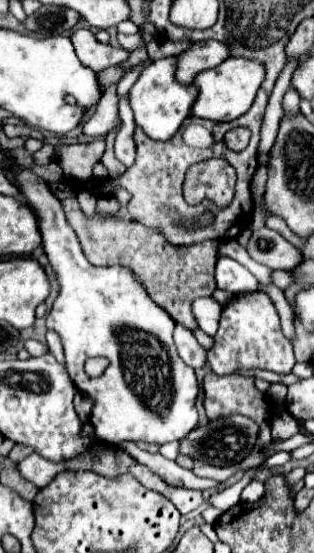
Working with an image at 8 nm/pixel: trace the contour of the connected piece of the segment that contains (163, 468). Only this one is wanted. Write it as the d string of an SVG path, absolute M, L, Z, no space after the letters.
M123 443L119 445L123 451L127 451L133 459L139 459L143 465L149 465L151 471L159 473L165 483L175 485L175 487L189 487L189 489L209 489L209 487L219 487L217 481L197 477L193 471L187 471L179 467L175 461L169 461L161 457L159 453L147 453L141 451L135 443Z

